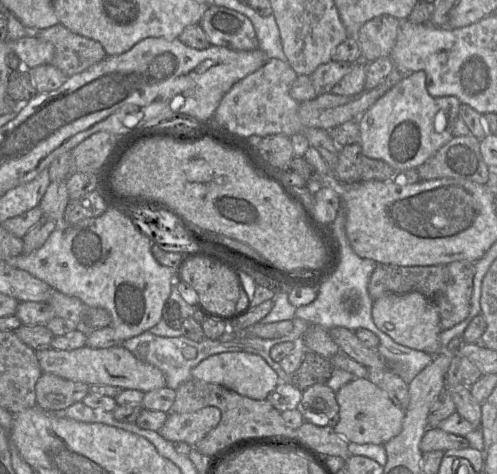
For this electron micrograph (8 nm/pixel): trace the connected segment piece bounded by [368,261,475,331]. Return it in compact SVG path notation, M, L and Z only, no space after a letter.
M454 261L446 265L398 266L378 263L368 281L368 292L373 300L386 294L419 292L433 302L439 311L442 331L465 320L470 311L475 262Z

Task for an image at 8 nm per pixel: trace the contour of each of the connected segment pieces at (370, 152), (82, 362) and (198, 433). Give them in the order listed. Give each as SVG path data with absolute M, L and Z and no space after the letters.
M422 70L409 73L400 82L398 82L395 86L393 86L388 92L386 92L382 97L380 97L364 114L362 114L359 117L359 127L360 127L359 144L365 156L372 159L382 160L391 167L393 167L394 169L397 169L399 171L416 169L418 166L423 164L437 150L439 150L443 145L445 145L454 137L452 135L452 131L455 121L459 116L459 108L461 102L455 96L432 97L427 91L426 80L427 80L427 74Z
M122 345L110 348L82 347L75 350L48 348L36 351L43 373L50 373L64 379L92 385L109 385L123 390L133 389L144 393L167 387L166 378L157 367L139 360Z
M205 407L191 413L169 413L158 433L171 442L186 442L194 447L218 426L221 411L217 407Z

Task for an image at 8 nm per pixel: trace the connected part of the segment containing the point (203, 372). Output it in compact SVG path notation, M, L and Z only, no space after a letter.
M223 352L209 356L192 369L191 375L193 379L221 385L254 400L267 399L269 393L280 384L280 378L275 370L261 356L248 352Z

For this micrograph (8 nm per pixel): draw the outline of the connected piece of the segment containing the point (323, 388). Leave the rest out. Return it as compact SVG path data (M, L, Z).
M315 384L304 390L298 408L305 421L320 427L334 428L340 418L336 392L327 384Z

